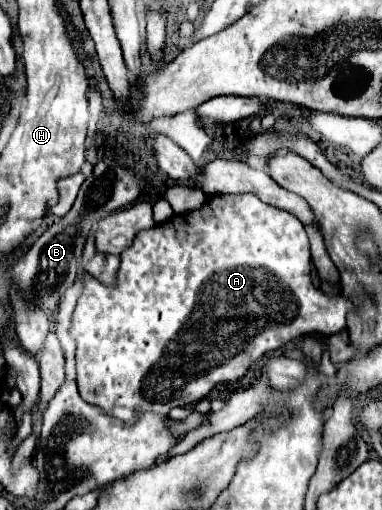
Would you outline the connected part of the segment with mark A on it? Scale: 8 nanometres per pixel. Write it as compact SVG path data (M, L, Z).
M216 194L210 196L208 202L194 212L172 216L170 220L156 224L150 230L142 230L136 234L134 244L120 254L122 264L118 270L118 280L116 286L106 288L100 284L94 276L86 274L82 284L82 296L78 298L78 304L72 314L72 324L70 324L70 336L76 340L76 370L78 370L78 392L80 396L90 402L100 406L106 414L116 416L124 422L132 422L136 414L140 412L158 412L158 414L168 414L176 406L190 406L200 402L210 394L210 390L218 384L228 384L236 382L242 378L250 364L260 360L262 356L286 346L290 340L300 338L304 334L336 334L346 328L346 314L354 308L350 300L344 296L328 296L322 290L316 290L310 280L310 244L308 236L304 230L304 224L296 220L292 214L278 210L274 206L264 204L252 194Z

